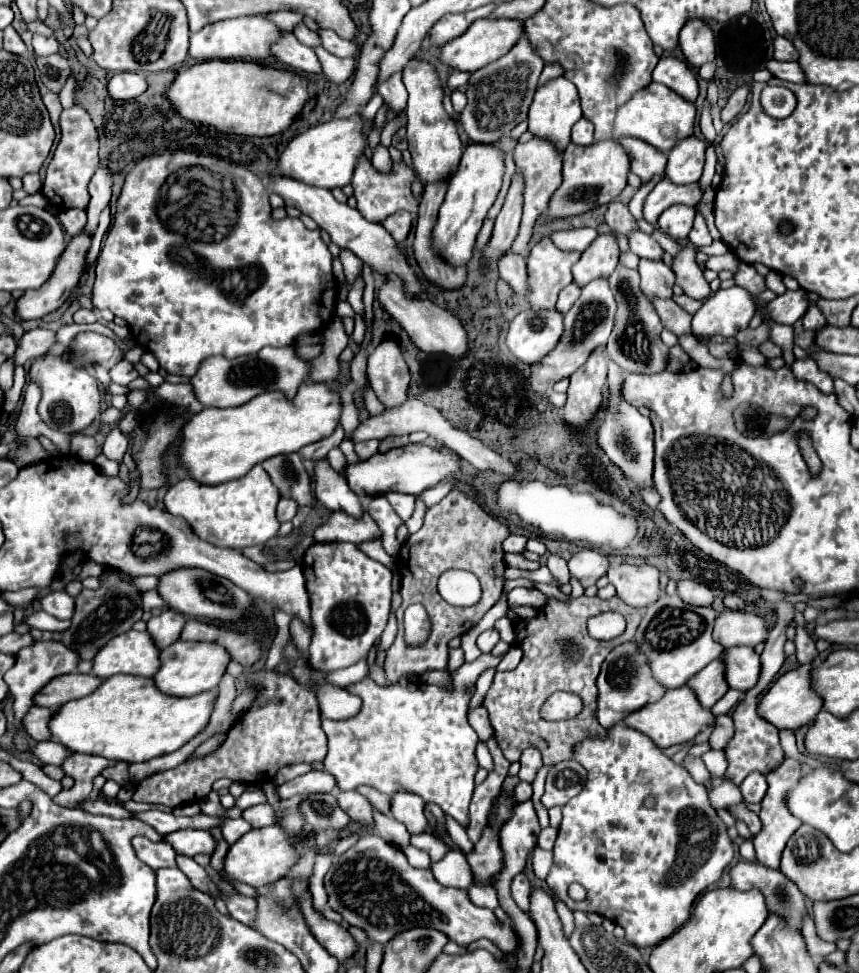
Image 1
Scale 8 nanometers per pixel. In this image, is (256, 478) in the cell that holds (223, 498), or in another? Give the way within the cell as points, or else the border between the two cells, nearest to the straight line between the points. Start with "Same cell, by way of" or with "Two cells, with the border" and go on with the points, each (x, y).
Same cell, by way of (241, 494)

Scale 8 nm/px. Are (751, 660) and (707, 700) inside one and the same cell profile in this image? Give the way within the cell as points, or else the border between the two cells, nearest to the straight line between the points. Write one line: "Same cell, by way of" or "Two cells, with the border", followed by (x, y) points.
Two cells, with the border (721, 657), (723, 658), (723, 661), (726, 665), (726, 680), (728, 681), (728, 686), (730, 686), (730, 689)

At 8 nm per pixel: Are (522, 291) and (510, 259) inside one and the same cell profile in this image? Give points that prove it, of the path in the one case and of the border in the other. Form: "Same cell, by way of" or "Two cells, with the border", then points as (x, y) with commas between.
Same cell, by way of (514, 275)

